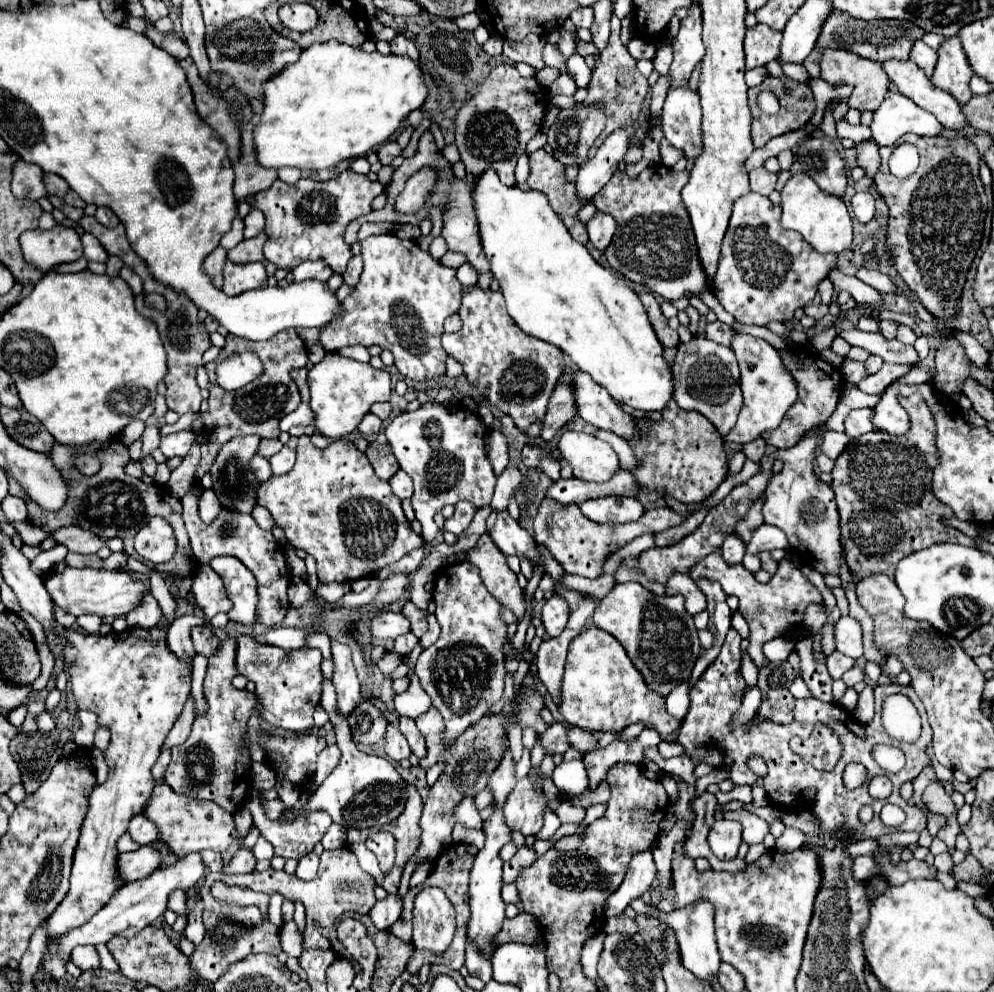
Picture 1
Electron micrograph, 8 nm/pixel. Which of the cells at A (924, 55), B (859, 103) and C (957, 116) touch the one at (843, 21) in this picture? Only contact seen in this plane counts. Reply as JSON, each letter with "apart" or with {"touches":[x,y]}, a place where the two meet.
{"A":{"touches":[911,47]},"B":{"touches":[848,51]},"C":{"touches":[895,59]}}

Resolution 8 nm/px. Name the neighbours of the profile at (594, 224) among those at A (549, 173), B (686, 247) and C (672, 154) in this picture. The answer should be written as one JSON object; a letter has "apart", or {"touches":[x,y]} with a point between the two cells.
{"A":{"touches":[586,231]},"B":{"touches":[615,224]},"C":"apart"}

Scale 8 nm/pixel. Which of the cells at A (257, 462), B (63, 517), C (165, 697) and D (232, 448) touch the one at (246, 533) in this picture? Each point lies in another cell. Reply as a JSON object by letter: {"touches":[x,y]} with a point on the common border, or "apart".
{"A":"apart","B":{"touches":[182,512]},"C":"apart","D":{"touches":[238,511]}}

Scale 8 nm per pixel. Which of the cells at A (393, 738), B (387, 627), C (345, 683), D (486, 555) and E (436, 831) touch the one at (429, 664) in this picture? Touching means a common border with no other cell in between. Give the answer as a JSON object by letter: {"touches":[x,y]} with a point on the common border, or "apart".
{"A":"apart","B":"apart","C":"apart","D":{"touches":[483,582]},"E":{"touches":[443,728]}}

